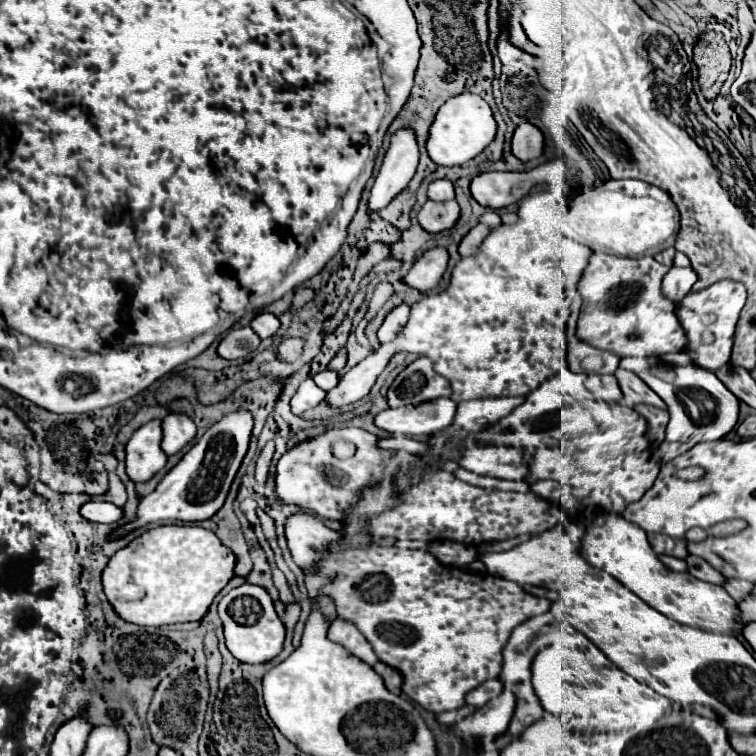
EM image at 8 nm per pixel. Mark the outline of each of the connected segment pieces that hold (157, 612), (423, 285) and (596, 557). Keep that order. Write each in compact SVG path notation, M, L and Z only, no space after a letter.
M159 526L143 532L107 562L101 582L113 610L131 624L165 626L201 620L213 598L233 578L235 554L205 528Z
M443 246L429 248L411 266L409 274L405 276L405 282L421 292L427 292L439 284L443 272L447 270L447 262L449 262L449 252Z
M601 514L585 532L583 540L581 540L581 548L579 548L581 556L591 562L591 566L605 570L607 574L611 574L613 578L617 578L625 588L631 588L639 598L643 598L643 602L647 602L651 608L655 608L657 612L669 616L671 620L677 620L681 624L689 624L689 626L697 626L697 628L705 628L709 632L719 632L719 634L737 634L739 624L735 622L737 618L737 604L735 600L727 594L725 588L721 586L713 586L709 582L701 582L697 578L693 578L687 572L673 572L669 568L665 568L659 560L659 556L653 552L645 530L641 530L637 524L625 520L619 514Z

